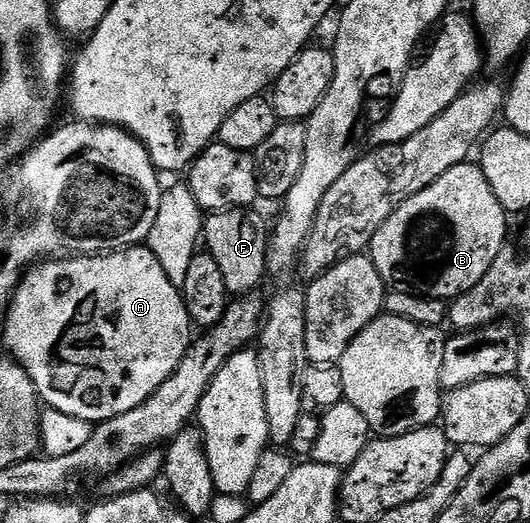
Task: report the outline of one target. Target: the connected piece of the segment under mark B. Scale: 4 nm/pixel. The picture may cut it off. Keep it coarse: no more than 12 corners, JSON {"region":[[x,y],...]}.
{"region":[[469,160],[407,198],[370,257],[389,291],[451,300],[506,248]]}

